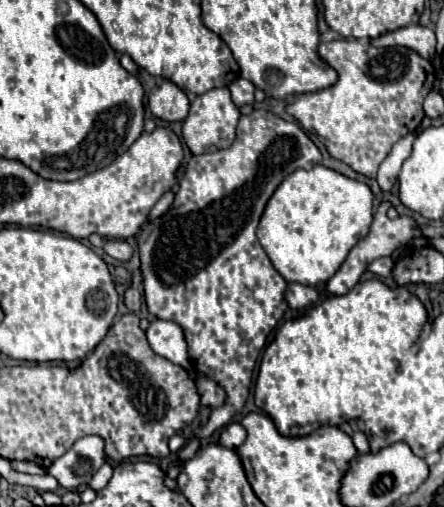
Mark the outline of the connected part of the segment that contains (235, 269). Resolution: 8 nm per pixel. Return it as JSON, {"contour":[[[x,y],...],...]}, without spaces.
{"contour":[[[254,110],[252,114],[240,118],[232,146],[190,158],[172,206],[158,220],[146,224],[138,236],[148,312],[156,318],[172,320],[182,326],[196,370],[220,382],[228,394],[228,402],[222,408],[216,408],[200,430],[192,432],[198,440],[210,438],[218,428],[224,428],[244,406],[256,360],[268,334],[288,309],[284,294],[286,281],[256,242],[256,230],[264,208],[288,174],[300,168],[310,170],[320,164],[320,160],[320,150],[298,124],[282,120],[268,110]]]}

